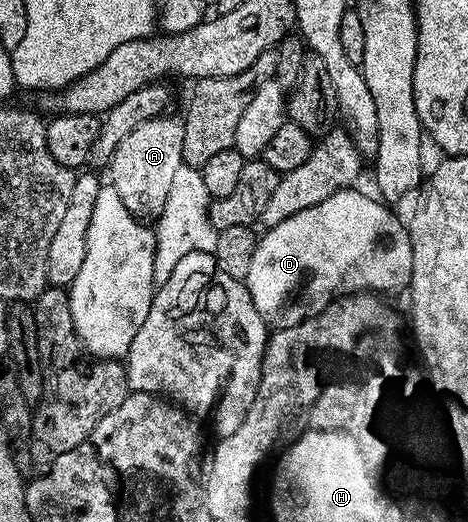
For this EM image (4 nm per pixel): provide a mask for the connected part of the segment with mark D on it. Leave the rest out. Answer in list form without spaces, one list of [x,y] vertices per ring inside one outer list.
[[[359,187],[343,188],[321,203],[270,226],[267,234],[259,237],[245,282],[247,295],[253,299],[253,307],[263,316],[264,322],[275,329],[288,329],[308,317],[316,317],[340,295],[364,291],[384,295],[394,289],[406,290],[413,271],[411,235],[408,226],[404,222],[402,225],[386,208],[390,209],[382,200],[374,201],[369,194],[362,193]]]

